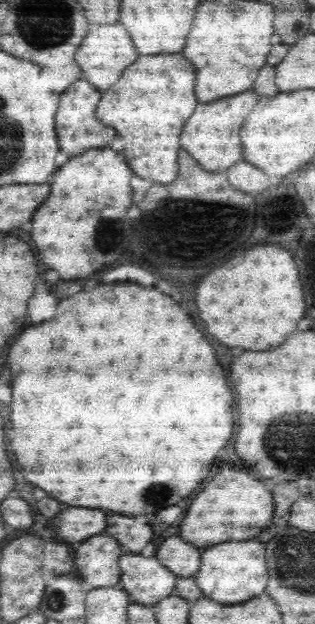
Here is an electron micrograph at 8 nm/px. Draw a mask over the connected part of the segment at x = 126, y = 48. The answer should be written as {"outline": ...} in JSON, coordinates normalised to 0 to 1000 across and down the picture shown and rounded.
{"outline":[[[378,34],[352,38],[286,37],[279,53],[238,85],[238,99],[257,109],[263,123],[317,146],[356,141],[406,104],[419,104],[432,95],[438,82],[413,63],[413,53]]]}

